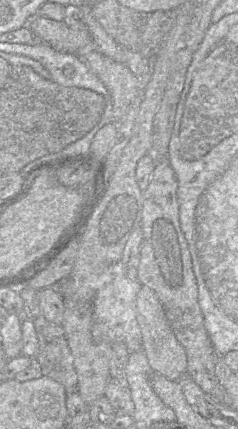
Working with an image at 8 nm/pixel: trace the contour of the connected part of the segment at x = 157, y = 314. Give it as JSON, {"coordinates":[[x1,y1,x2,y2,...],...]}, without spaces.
{"coordinates":[[142,285,137,294,136,316,142,334,142,350,153,371,174,381,187,374,185,349,175,337,156,293,146,285]]}

